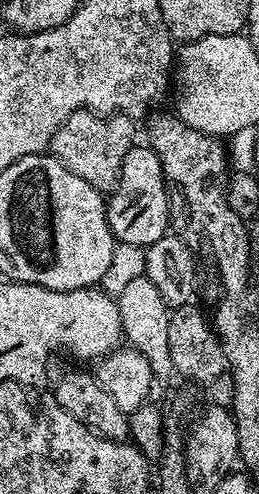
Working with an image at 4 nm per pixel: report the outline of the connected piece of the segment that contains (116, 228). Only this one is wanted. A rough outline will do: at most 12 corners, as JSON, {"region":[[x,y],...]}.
{"region":[[149,146],[124,154],[106,200],[115,241],[149,246],[170,228],[170,195]]}

